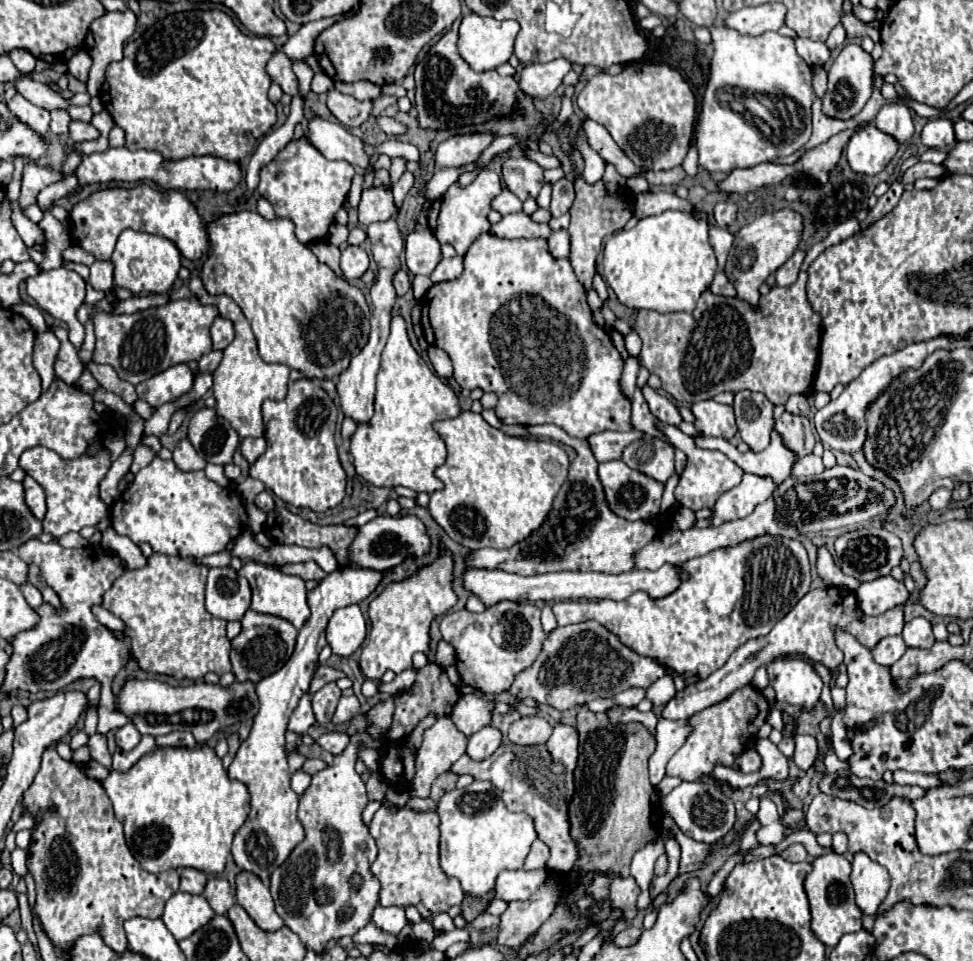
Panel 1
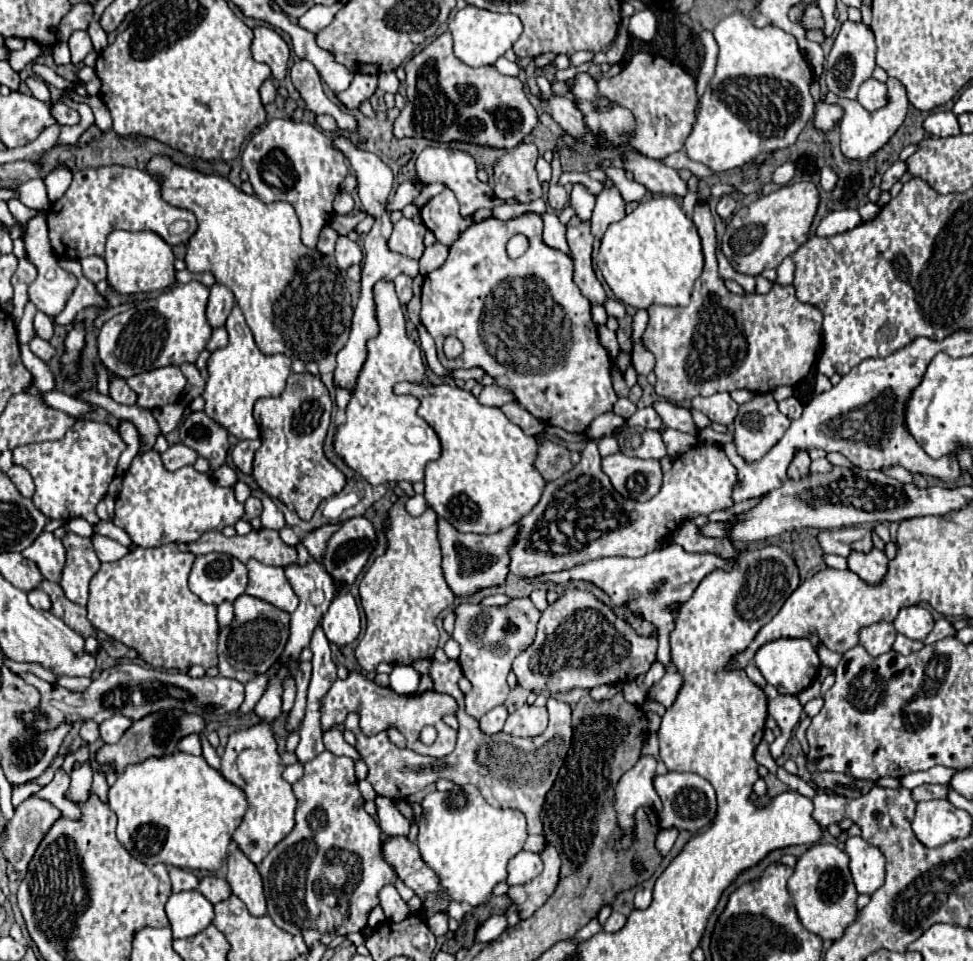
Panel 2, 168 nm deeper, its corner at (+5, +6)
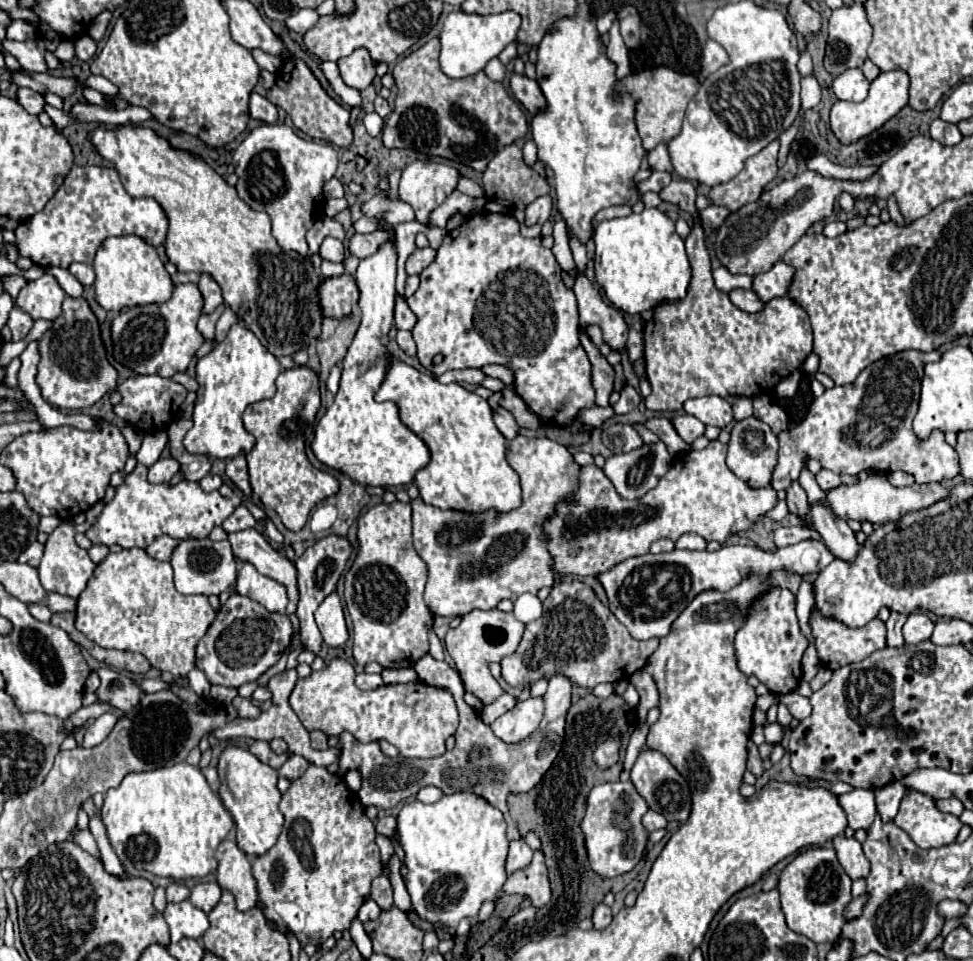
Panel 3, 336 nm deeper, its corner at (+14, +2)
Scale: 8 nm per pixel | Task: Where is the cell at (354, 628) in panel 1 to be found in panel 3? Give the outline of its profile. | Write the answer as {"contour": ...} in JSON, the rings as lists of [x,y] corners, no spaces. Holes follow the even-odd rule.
{"contour":[[[330,593],[320,603],[320,607],[316,609],[316,623],[324,637],[324,643],[328,643],[330,647],[340,647],[348,641],[348,629],[344,621],[342,603],[336,593]]]}

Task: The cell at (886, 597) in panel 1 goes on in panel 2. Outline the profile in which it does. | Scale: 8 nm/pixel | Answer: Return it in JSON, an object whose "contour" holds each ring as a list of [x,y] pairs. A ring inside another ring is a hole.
{"contour":[[[873,549],[867,555],[851,553],[851,557],[847,561],[849,561],[849,569],[855,575],[863,577],[863,581],[867,581],[867,585],[879,585],[879,581],[883,581],[883,577],[887,575],[889,559],[879,549]]]}

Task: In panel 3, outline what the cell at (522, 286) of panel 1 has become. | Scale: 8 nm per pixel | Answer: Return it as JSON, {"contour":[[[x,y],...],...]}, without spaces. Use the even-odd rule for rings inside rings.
{"contour":[[[476,213],[472,217],[468,217],[460,227],[452,229],[446,233],[436,259],[420,273],[420,287],[418,291],[406,299],[408,307],[416,313],[418,323],[412,331],[414,341],[418,345],[418,359],[420,363],[432,371],[434,375],[442,375],[448,369],[468,369],[468,367],[484,367],[490,363],[498,363],[498,365],[506,365],[514,371],[514,385],[518,395],[528,403],[528,407],[540,415],[548,425],[556,425],[556,427],[566,427],[576,419],[576,413],[584,407],[594,407],[594,387],[590,381],[590,361],[588,355],[584,351],[584,347],[578,341],[578,307],[576,307],[576,297],[572,293],[572,289],[566,289],[566,285],[562,283],[562,269],[554,257],[554,253],[550,249],[546,249],[540,239],[524,239],[520,235],[520,225],[514,217],[510,217],[508,213]],[[434,355],[442,355],[442,363],[432,367],[432,357]]]}

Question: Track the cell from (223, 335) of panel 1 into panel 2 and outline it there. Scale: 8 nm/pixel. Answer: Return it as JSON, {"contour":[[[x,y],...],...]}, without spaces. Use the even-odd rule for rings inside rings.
{"contour":[[[215,283],[211,287],[211,297],[209,297],[209,303],[207,303],[207,321],[209,321],[209,325],[213,329],[223,327],[233,305],[235,305],[233,293],[227,287]]]}

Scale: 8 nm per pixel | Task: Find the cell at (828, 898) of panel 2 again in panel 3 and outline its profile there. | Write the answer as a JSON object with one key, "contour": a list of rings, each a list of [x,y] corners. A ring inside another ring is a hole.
{"contour":[[[812,847],[796,855],[794,861],[778,877],[778,891],[786,923],[794,933],[800,933],[814,943],[834,943],[844,925],[844,907],[852,901],[852,879],[844,873],[834,849]]]}

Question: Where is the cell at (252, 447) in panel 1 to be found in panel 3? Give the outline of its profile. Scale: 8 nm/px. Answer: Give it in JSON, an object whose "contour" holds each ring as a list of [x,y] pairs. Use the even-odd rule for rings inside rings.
{"contour":[[[244,455],[226,463],[226,475],[246,497],[252,497],[252,489],[250,489],[250,481],[248,481],[248,467],[246,467]]]}

